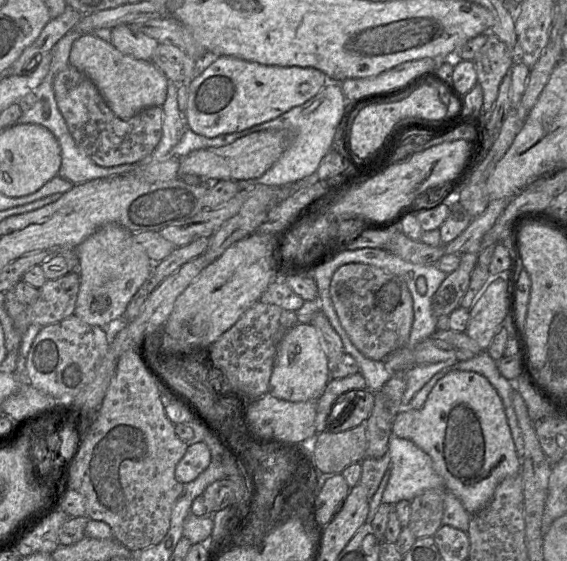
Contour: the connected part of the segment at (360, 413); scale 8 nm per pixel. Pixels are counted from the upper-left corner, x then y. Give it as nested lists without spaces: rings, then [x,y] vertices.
[[[352,390],[341,395],[334,404],[324,431],[335,433],[355,428],[369,418],[375,403],[375,393]]]

